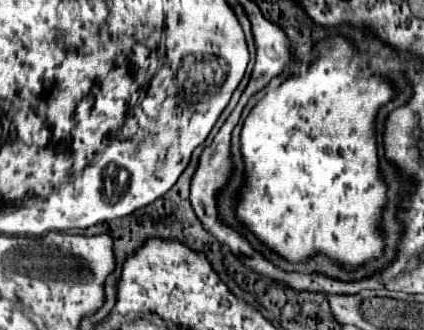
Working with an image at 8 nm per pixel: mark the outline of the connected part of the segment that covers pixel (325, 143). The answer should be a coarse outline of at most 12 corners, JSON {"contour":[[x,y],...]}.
{"contour":[[341,36],[241,130],[237,216],[289,262],[383,252],[373,124]]}

